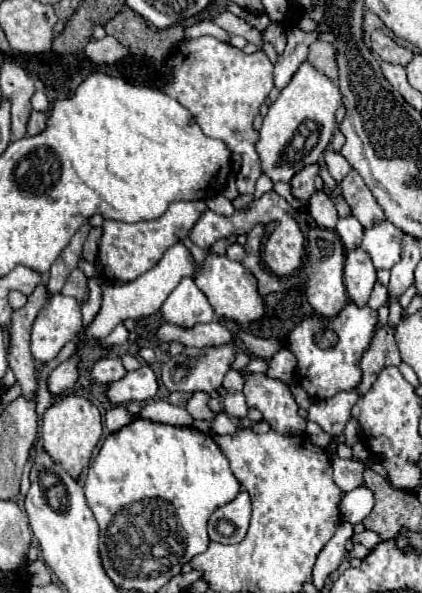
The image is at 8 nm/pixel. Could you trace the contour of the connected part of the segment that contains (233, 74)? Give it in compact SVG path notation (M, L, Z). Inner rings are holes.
M298 26L288 28L286 50L282 56L278 56L276 64L272 64L262 50L254 54L244 54L242 50L230 46L228 42L220 42L210 36L202 36L196 40L182 40L174 46L174 56L168 62L172 80L168 82L164 92L176 98L182 106L186 106L192 112L192 116L196 118L206 136L224 140L230 152L242 156L242 168L236 178L240 194L254 194L256 180L262 174L262 166L258 164L258 152L254 148L254 144L258 142L254 118L258 116L260 104L266 100L274 85L278 90L282 90L292 80L294 72L308 56L310 44L318 40L318 36L320 36L318 30L304 32Z

